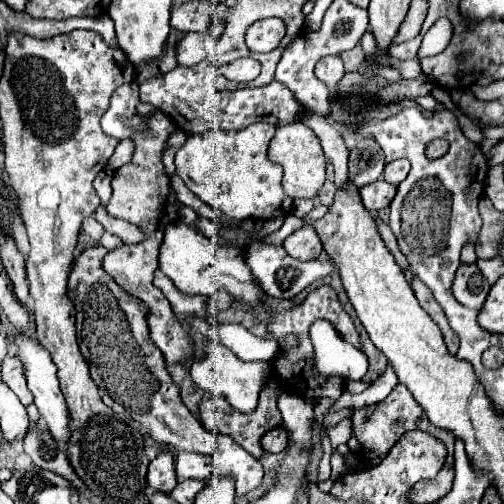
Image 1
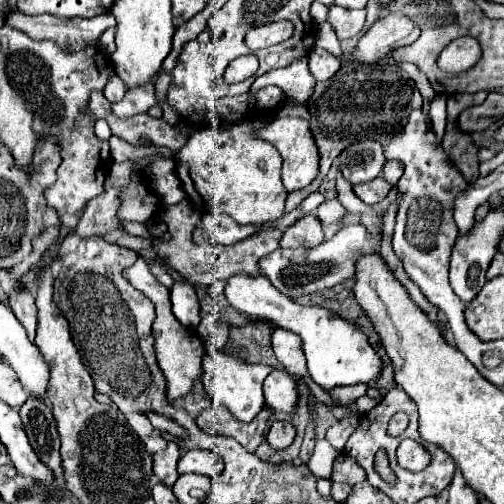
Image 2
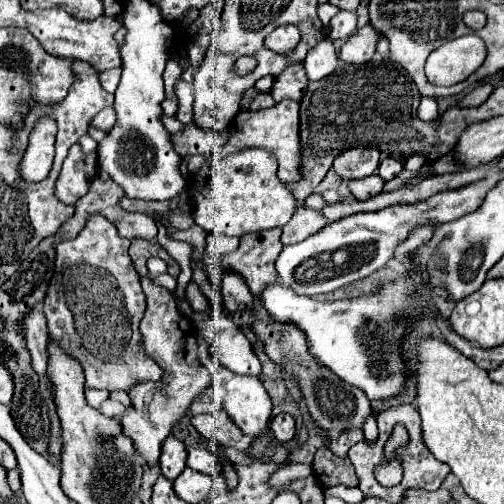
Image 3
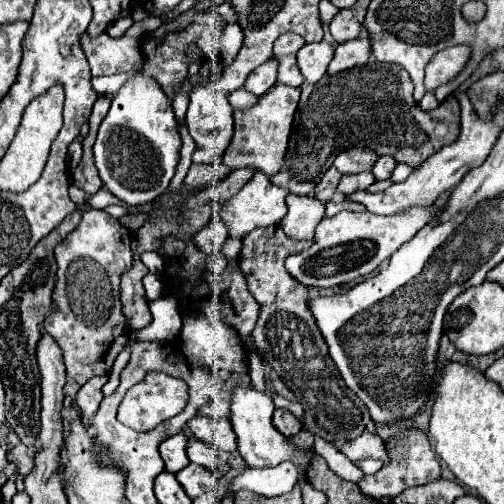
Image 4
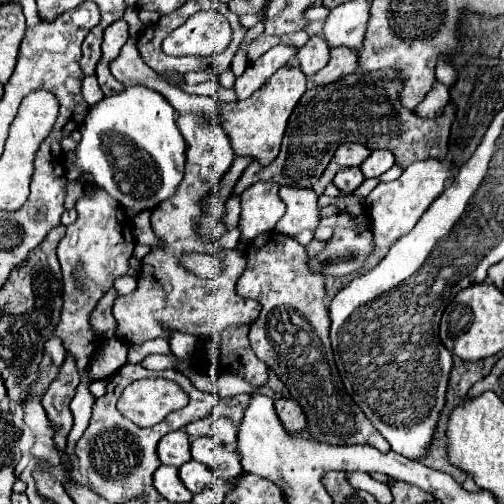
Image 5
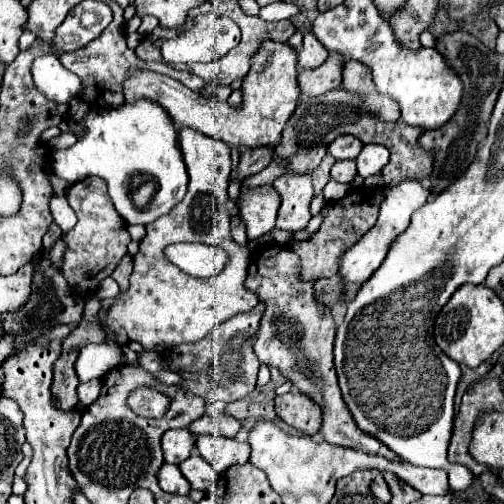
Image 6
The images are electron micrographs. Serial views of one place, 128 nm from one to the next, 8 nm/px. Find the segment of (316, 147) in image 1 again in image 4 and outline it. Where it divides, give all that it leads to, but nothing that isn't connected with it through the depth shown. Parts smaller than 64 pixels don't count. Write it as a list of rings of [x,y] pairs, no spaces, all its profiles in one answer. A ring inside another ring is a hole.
[[[276,84],[260,98],[256,106],[248,110],[234,110],[234,134],[228,144],[228,160],[222,160],[222,164],[232,170],[252,166],[268,176],[280,172],[284,164],[284,152],[288,150],[288,138],[298,100],[300,100],[300,88]]]

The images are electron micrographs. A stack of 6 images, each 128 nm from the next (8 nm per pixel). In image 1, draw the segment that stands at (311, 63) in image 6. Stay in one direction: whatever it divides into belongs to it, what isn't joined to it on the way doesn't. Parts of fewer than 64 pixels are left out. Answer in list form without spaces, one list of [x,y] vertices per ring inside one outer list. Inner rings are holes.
[[[326,56],[316,64],[316,78],[322,80],[330,90],[336,88],[342,76],[344,76],[344,62],[340,56]]]

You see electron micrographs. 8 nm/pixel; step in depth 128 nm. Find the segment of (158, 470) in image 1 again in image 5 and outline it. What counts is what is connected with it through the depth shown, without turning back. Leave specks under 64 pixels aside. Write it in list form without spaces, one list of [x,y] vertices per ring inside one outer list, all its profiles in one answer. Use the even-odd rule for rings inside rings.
[[[174,430],[174,432],[166,434],[158,442],[158,458],[162,460],[162,464],[176,466],[176,468],[180,468],[182,464],[186,464],[192,458],[190,456],[188,434],[184,430]]]

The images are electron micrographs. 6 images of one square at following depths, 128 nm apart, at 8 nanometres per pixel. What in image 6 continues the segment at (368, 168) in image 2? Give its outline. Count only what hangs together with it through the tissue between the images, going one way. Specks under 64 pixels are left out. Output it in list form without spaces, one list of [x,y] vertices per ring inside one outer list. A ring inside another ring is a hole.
[[[340,136],[328,146],[328,152],[336,160],[356,160],[356,156],[360,154],[362,146],[364,144],[356,136]]]

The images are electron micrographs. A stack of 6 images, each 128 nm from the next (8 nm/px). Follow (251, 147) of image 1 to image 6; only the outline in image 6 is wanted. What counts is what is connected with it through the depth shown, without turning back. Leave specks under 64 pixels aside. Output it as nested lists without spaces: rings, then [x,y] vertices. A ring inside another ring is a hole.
[[[270,184],[258,188],[244,188],[240,192],[238,206],[246,222],[248,240],[258,240],[276,226],[280,196]]]

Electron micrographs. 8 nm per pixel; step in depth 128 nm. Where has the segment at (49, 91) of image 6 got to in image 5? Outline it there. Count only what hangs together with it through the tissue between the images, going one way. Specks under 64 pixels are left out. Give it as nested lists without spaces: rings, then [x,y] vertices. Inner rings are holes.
[[[86,76],[84,82],[82,82],[82,94],[84,94],[84,100],[88,104],[96,104],[102,100],[102,90],[98,86],[98,80],[96,76]]]

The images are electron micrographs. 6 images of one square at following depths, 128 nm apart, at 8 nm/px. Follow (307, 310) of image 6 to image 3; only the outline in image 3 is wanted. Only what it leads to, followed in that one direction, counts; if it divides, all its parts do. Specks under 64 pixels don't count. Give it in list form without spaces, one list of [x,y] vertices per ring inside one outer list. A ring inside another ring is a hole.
[[[282,228],[244,234],[240,246],[222,258],[223,270],[240,274],[254,294],[260,294],[268,284],[276,284],[278,274],[274,262],[282,250],[280,234]],[[260,300],[254,302],[252,314],[256,316],[254,322],[254,332],[258,334],[258,338],[264,342],[266,354],[272,362],[280,364],[284,368],[284,374],[294,376],[304,398],[306,398],[306,406],[312,414],[312,418],[316,420],[316,424],[320,428],[324,428],[328,432],[328,436],[338,436],[342,430],[348,428],[362,428],[364,420],[370,414],[370,400],[366,398],[364,392],[360,392],[360,388],[354,388],[342,380],[338,380],[336,376],[332,376],[326,368],[322,368],[308,352],[308,344],[304,338],[304,332],[298,330],[292,324],[276,324],[268,312],[262,308]]]

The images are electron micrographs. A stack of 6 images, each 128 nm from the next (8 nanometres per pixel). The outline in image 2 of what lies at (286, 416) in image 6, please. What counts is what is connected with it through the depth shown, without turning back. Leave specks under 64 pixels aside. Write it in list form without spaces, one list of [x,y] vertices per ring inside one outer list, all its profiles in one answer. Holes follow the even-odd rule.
[[[274,422],[268,436],[266,436],[266,440],[274,450],[284,450],[292,444],[294,434],[296,434],[296,430],[290,422]]]

